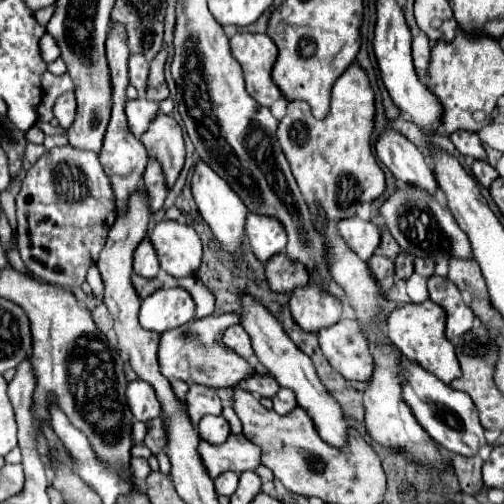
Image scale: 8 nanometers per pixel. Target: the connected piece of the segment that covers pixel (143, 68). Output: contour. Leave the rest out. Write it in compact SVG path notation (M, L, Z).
M131 55L129 57L129 81L139 91L139 97L145 97L147 75L149 75L149 63L147 63L147 59L143 59L143 55Z

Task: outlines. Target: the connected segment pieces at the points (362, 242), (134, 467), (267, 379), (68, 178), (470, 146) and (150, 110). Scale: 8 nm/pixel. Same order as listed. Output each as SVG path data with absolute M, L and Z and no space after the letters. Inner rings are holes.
M357 215L351 219L337 221L337 229L347 241L347 245L363 259L369 261L373 251L379 245L379 227L371 221L363 221Z
M131 457L131 473L133 477L143 483L147 479L147 475L151 473L151 467L147 463L147 459L137 459L137 457Z
M255 373L251 379L245 379L247 389L251 393L257 393L261 397L271 397L279 391L279 383L275 383L275 379L271 379L271 375L265 373Z
M71 145L55 147L41 155L41 159L25 173L25 179L21 183L21 191L17 195L17 233L19 233L19 253L25 261L27 269L33 271L35 277L55 283L61 287L75 287L85 281L87 269L97 263L97 257L101 249L105 247L107 233L115 221L115 193L111 193L111 181L107 181L107 175L97 159L97 153L93 151L79 151ZM79 171L85 179L85 197L77 197L77 181Z
M455 131L449 135L453 145L457 147L459 153L463 153L465 157L471 157L471 159L485 159L487 153L485 153L485 147L479 139L477 133L471 133L471 131Z
M127 99L125 101L125 115L129 129L135 137L141 137L141 133L147 129L149 121L157 115L159 107L153 101L147 99Z

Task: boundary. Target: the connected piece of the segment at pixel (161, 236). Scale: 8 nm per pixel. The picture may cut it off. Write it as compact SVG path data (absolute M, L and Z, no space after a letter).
M161 221L151 231L151 243L157 251L161 269L171 277L193 275L201 265L201 241L191 225Z

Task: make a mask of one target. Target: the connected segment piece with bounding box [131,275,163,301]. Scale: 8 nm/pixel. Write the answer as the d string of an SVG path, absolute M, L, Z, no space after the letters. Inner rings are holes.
M131 275L131 283L133 283L133 287L135 287L141 301L163 287L163 283L159 279L143 279L139 275Z

